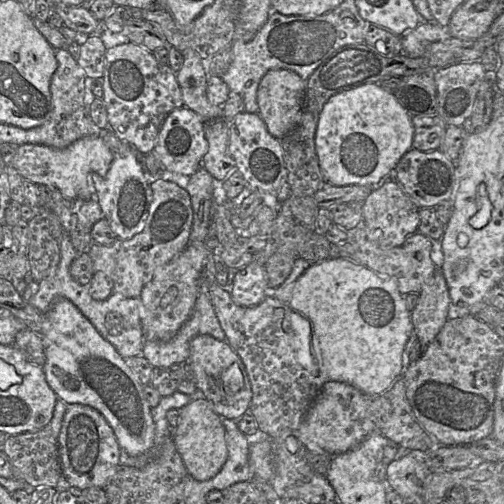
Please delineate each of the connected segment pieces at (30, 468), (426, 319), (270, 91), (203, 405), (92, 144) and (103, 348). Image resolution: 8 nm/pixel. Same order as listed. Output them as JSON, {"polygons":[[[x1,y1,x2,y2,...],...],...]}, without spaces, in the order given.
{"polygons":[[[50,424,36,432,10,435,2,447,2,451,9,458,15,477,23,480,29,488,51,487,59,489,65,487,58,450,58,438,53,437]],[[440,268,426,280,411,312,413,333,421,343,431,343,448,320,451,299]],[[288,69,269,70,257,89,258,114,269,133,281,140,299,123,306,81]],[[207,399,192,400,181,409,173,439,188,473,198,481,206,481,216,476,227,460,225,428,221,417]],[[86,135,62,149,41,144,22,144,17,148,12,167,25,181,53,187,68,199,87,201,95,194,91,174,104,177,115,157,101,137]],[[66,298,57,299,45,314,42,338,46,354,44,373,58,399,67,405,84,404,98,410,127,454,135,456,150,449,155,425,144,396,144,386,128,360,99,334,77,306]]]}

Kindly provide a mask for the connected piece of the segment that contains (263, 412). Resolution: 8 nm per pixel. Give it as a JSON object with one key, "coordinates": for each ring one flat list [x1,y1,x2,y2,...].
{"coordinates":[[216,281,211,285,210,297,219,323,226,335,226,341,241,358,248,373,252,389,250,413,255,417,261,432,274,441,283,441,289,435,298,437,298,427,309,407,327,381,319,372,312,350,310,324,288,304,268,294,257,306,243,307,234,303,227,287,221,287]]}

